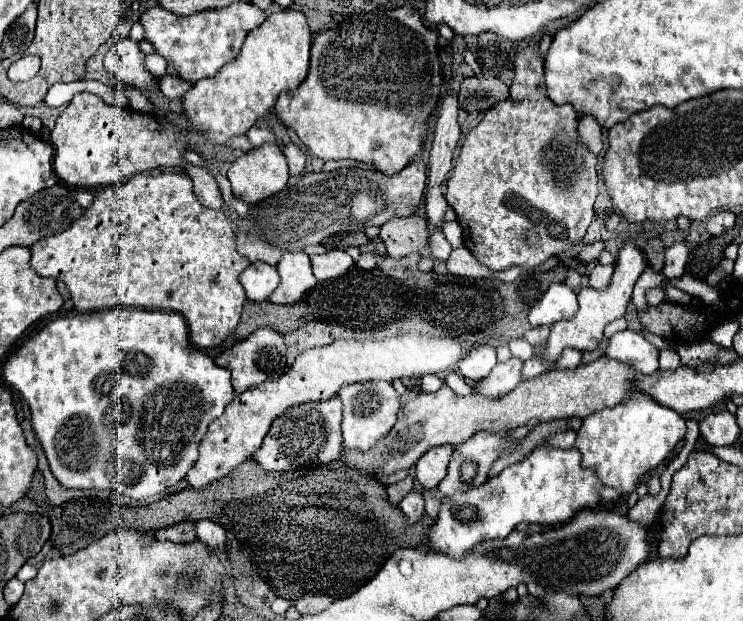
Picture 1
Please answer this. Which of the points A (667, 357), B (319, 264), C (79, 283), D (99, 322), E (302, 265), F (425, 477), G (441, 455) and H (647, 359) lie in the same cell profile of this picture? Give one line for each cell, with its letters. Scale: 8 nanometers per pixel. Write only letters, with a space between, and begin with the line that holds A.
A
B
C
D
E
F G
H

